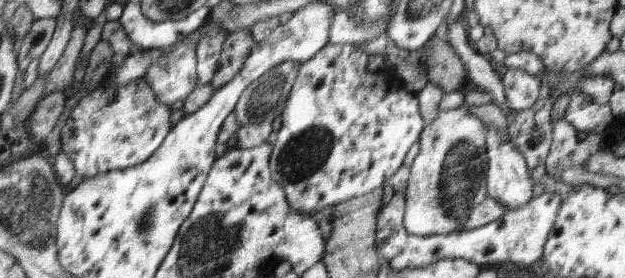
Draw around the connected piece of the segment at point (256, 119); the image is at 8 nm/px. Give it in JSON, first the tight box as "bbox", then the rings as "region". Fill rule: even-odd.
{"bbox":[233,61,301,126],"region":[[[287,61],[273,66],[245,89],[233,111],[240,126],[261,123],[268,113],[288,99],[300,64],[301,62]]]}

